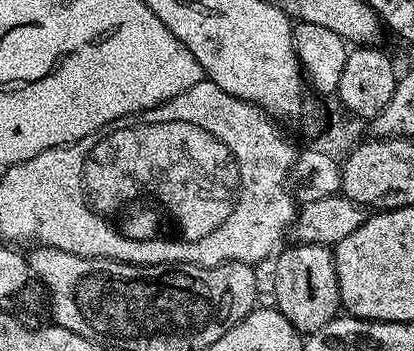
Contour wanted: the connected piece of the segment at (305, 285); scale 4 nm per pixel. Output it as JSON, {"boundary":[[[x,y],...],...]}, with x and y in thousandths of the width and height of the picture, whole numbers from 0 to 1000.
{"boundary":[[[710,689],[703,707],[684,704],[669,721],[671,744],[662,752],[662,855],[669,883],[705,917],[705,929],[732,952],[746,952],[773,940],[773,929],[792,929],[807,903],[819,897],[826,852],[816,823],[812,764],[807,758],[807,721],[795,704],[773,695],[729,695]]]}

